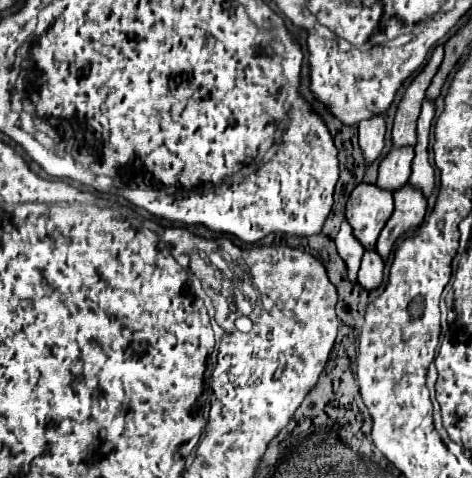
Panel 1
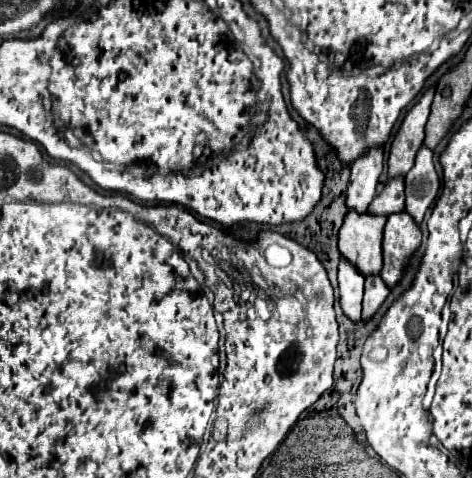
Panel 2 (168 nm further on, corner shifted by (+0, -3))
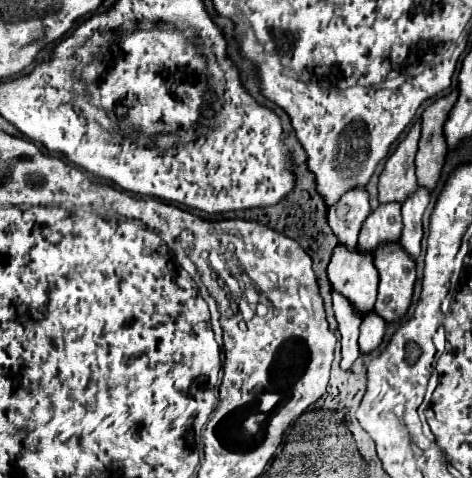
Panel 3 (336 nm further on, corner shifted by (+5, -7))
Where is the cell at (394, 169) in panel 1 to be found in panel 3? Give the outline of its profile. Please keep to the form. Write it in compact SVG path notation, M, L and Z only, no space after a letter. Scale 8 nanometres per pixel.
M380 204L370 212L362 224L358 246L366 252L374 252L380 242L396 242L402 232L400 204Z

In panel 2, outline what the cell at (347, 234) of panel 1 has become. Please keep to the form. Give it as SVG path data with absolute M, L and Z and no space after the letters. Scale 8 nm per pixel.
M347 260L339 264L339 304L343 314L353 320L361 322L361 300L363 300L363 276L355 272L355 268L347 266Z

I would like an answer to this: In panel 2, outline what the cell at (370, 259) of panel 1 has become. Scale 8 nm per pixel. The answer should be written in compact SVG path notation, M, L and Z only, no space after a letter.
M371 276L371 280L365 280L365 298L363 298L363 320L365 322L369 322L375 316L375 312L381 308L387 296L389 296L389 290L385 288L379 276Z

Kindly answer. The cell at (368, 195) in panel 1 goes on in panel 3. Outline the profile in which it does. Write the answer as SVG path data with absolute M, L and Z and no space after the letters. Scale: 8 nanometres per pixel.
M342 244L334 248L328 264L328 278L332 288L344 294L360 310L360 314L374 308L378 272L374 268L374 258L362 256L358 246L354 252L350 252L350 248L342 248Z

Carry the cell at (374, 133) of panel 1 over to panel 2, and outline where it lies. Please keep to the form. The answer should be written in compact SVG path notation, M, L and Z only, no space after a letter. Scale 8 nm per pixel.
M371 148L367 156L355 160L351 166L349 186L345 194L345 206L359 214L365 214L371 200L377 194L377 182L383 170L383 150Z

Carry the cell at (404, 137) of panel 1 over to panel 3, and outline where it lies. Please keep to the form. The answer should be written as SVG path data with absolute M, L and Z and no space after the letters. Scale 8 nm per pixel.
M420 120L414 122L406 138L398 148L388 156L384 170L378 182L378 200L380 202L402 202L416 190L414 174L414 156L420 140Z

